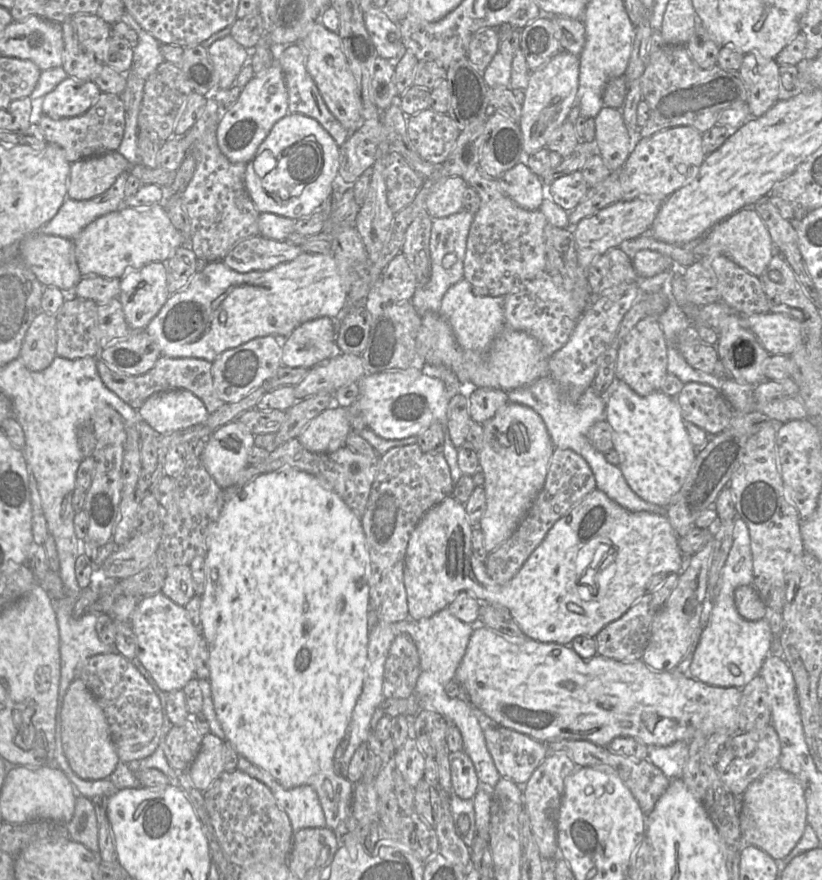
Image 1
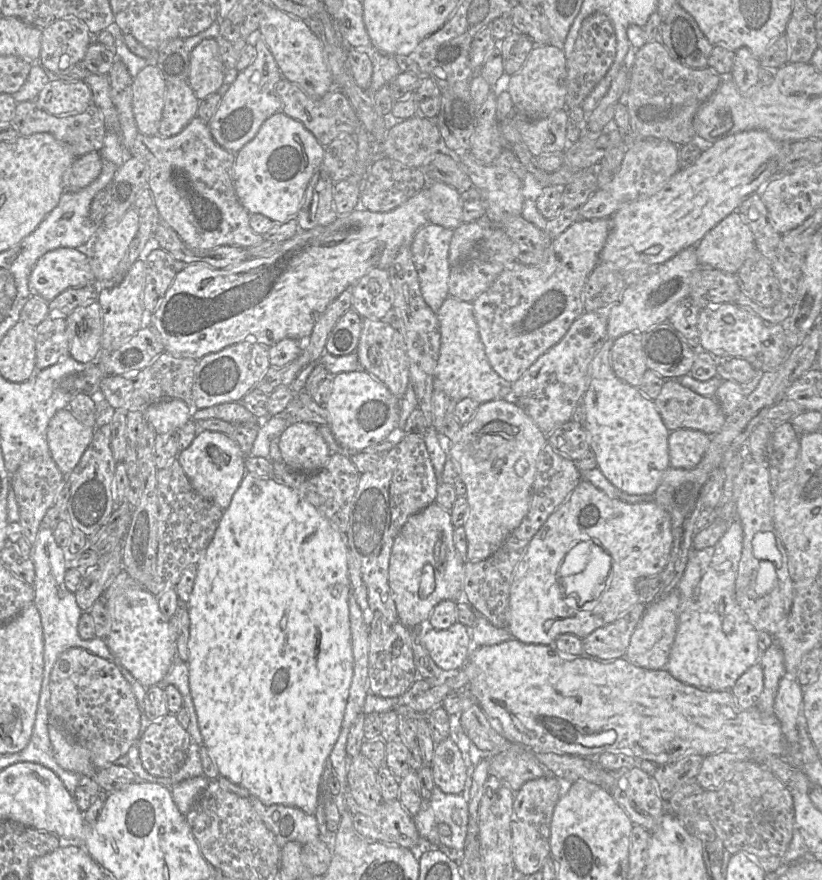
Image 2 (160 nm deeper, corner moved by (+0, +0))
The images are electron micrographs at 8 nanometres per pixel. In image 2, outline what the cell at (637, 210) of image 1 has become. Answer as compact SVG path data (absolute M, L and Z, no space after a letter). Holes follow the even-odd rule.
M611 217L593 220L579 219L552 240L542 262L509 265L492 285L473 302L480 339L493 370L512 383L549 348L558 343L573 321L584 312L582 291L592 270L600 263L600 253L611 229Z

